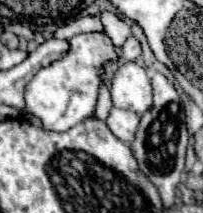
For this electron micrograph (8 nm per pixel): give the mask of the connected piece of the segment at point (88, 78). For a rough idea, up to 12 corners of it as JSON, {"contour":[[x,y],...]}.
{"contour":[[76,34],[26,86],[26,110],[52,132],[94,116],[100,68],[122,48]]}

